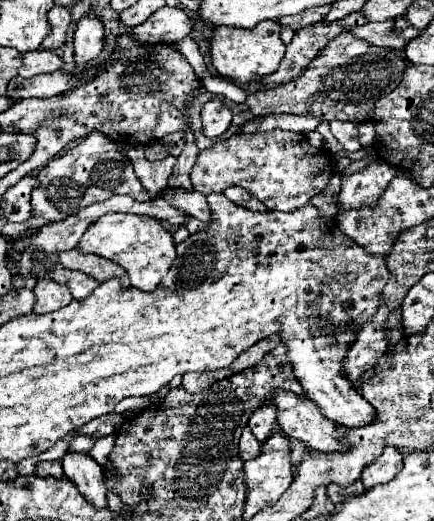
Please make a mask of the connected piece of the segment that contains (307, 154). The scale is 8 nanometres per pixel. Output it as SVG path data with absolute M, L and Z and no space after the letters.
M273 129L273 131L251 133L251 135L249 133L233 135L227 141L213 143L209 149L199 151L199 159L195 161L195 167L191 169L191 181L193 181L193 189L203 195L209 195L211 191L225 191L229 185L239 185L247 189L251 195L255 195L257 199L261 199L267 209L289 213L307 205L311 197L319 195L323 187L329 183L333 173L335 173L335 161L325 149L311 147L307 137L301 133Z

